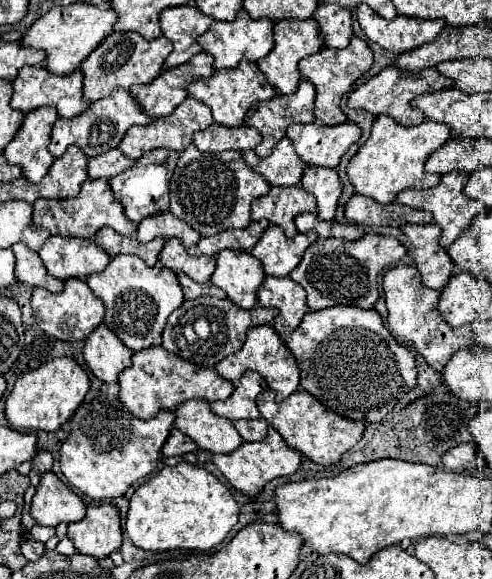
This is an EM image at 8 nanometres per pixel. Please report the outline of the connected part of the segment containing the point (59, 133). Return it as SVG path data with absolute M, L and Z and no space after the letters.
M114 89L109 96L91 103L91 107L83 111L81 115L73 119L57 119L53 125L53 133L51 133L49 153L53 157L61 157L69 145L77 143L77 147L81 147L81 151L87 157L95 157L117 147L129 127L149 125L149 123L151 123L151 117L141 111L141 107L133 101L133 97L125 89Z

